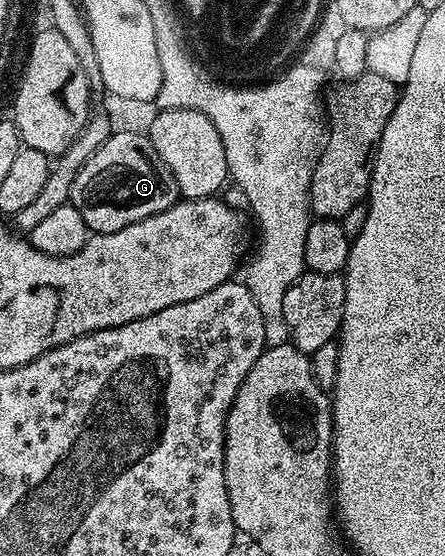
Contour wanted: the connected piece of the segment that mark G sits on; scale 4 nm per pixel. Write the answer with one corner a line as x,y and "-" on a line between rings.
126,129
123,133
118,131
111,132
107,141
105,141
96,152
80,167
76,179
70,188
69,204
84,215
84,223
89,227
91,234
111,233
120,231
120,227
128,227
132,223
140,223
140,219
148,219
148,215
156,215
168,207
172,207
180,200
178,184
168,171
164,159
156,155
156,147
152,147
149,136
145,132
133,133

